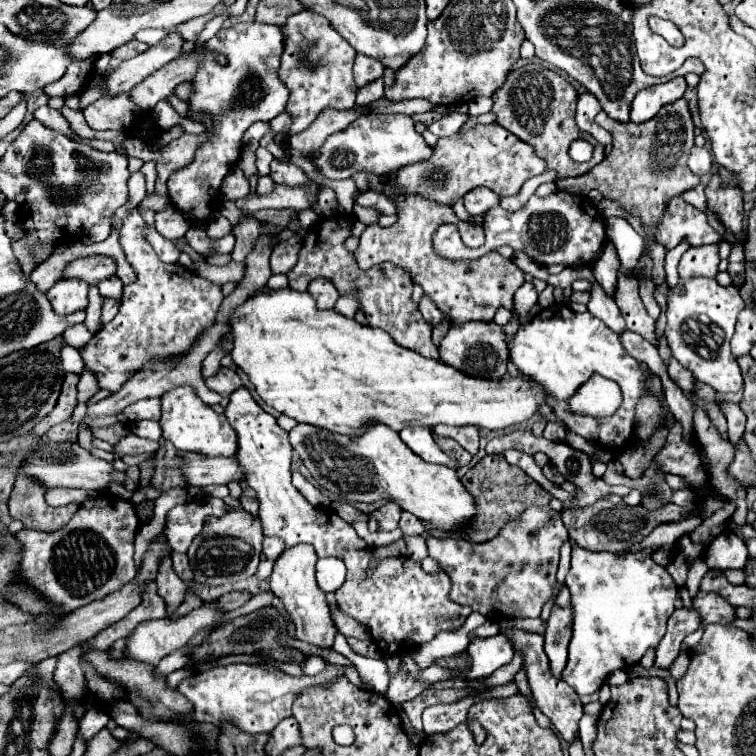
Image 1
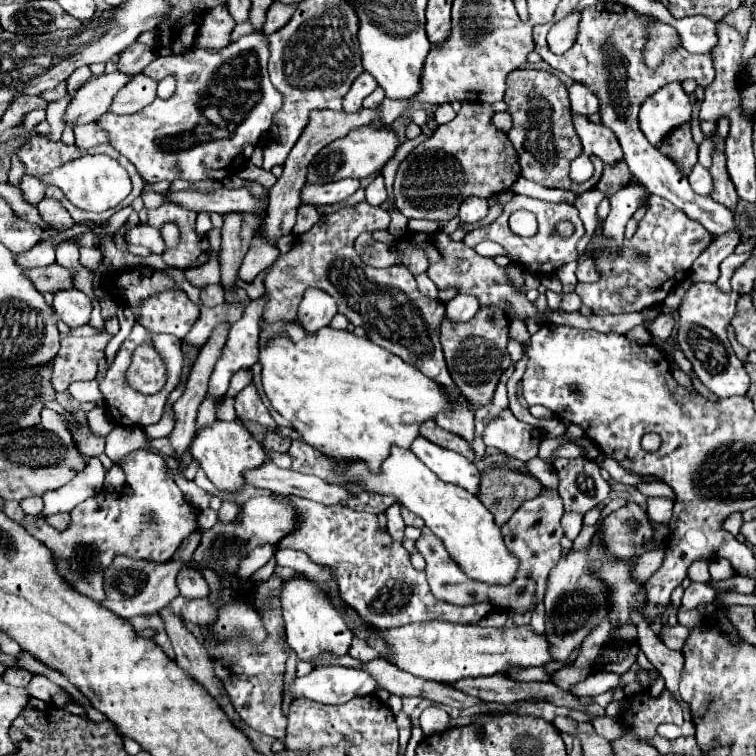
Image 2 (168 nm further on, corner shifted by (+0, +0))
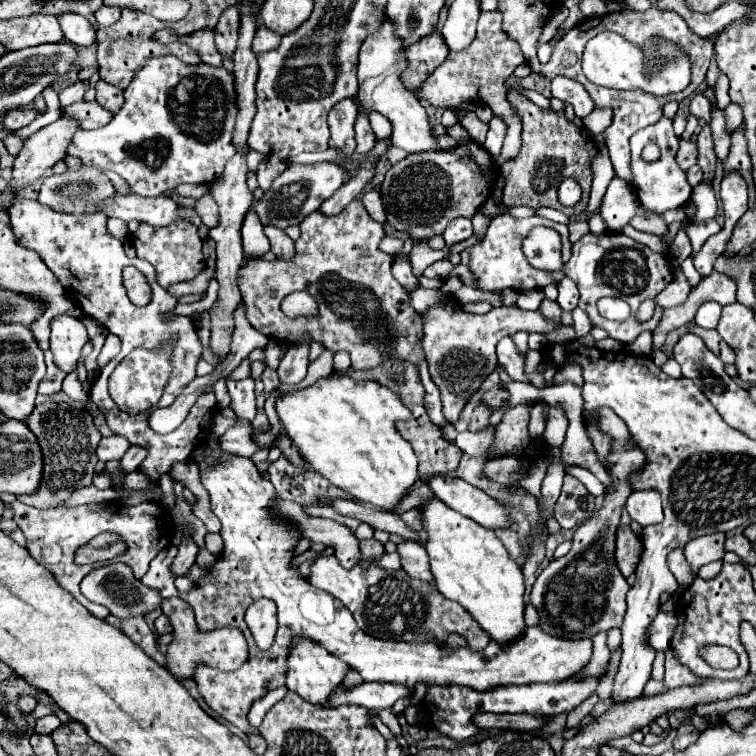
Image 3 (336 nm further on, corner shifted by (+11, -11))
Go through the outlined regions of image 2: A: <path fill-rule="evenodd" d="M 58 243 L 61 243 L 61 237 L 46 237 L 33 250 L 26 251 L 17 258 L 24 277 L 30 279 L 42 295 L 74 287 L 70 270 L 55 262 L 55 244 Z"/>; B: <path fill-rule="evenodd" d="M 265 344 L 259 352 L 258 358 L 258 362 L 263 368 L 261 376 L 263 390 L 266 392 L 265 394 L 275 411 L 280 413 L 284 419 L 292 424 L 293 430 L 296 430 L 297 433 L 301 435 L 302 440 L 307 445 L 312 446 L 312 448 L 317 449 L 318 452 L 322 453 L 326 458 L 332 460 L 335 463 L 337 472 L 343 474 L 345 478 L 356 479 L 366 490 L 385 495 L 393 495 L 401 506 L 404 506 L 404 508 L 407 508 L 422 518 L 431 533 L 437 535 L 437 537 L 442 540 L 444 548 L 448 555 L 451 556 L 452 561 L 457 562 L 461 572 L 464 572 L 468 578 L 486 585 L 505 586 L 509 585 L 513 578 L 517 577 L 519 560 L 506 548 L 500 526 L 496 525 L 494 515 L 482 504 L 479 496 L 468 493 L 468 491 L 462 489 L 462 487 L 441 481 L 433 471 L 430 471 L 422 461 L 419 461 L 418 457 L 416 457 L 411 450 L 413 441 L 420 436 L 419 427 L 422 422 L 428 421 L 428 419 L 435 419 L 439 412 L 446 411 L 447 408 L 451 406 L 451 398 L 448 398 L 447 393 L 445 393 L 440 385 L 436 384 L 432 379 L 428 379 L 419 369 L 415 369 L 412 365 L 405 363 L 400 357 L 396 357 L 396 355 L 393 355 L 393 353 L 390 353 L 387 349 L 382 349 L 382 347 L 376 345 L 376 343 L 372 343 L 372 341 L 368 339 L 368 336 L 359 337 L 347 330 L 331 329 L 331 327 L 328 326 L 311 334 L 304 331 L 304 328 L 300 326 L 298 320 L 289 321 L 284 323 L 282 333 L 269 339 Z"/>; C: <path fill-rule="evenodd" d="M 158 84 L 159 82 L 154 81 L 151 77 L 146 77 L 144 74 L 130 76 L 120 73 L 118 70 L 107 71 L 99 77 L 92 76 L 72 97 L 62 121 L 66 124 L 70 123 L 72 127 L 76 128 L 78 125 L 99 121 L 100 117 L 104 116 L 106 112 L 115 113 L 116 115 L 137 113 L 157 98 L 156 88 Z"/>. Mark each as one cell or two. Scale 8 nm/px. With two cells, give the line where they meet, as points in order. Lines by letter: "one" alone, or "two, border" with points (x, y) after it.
A: two, border (55, 262), (39, 266), (23, 270)
B: two, border (410, 450), (394, 445), (381, 463), (377, 473), (370, 472), (361, 460), (335, 464)
C: two, border (133, 76), (112, 98), (109, 104), (109, 111)

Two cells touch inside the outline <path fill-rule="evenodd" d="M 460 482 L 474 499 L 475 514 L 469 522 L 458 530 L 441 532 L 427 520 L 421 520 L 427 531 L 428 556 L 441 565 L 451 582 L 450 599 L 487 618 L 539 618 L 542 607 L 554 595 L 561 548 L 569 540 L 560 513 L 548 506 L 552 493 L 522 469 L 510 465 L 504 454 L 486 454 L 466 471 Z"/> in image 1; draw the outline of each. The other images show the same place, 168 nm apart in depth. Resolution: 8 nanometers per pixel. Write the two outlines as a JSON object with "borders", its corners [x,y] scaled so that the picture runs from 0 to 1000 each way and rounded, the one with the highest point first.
{"borders":[[[[643,601],[627,618],[616,623],[608,638],[619,652],[624,653],[628,668],[627,684],[623,684],[612,697],[598,704],[583,704],[583,700],[573,698],[565,688],[557,688],[565,708],[581,713],[604,712],[623,718],[640,718],[656,710],[669,692],[688,684],[698,669],[725,669],[731,659],[730,652],[705,631],[693,626],[687,618],[675,615],[667,601]]],[[[698,669],[688,684],[669,692],[656,710],[640,718],[623,718],[604,712],[581,713],[563,708],[566,735],[583,747],[583,754],[590,757],[597,770],[595,792],[607,800],[619,802],[624,810],[659,820],[716,815],[717,803],[733,787],[742,725],[751,714],[751,704],[741,679],[726,669]]]]}

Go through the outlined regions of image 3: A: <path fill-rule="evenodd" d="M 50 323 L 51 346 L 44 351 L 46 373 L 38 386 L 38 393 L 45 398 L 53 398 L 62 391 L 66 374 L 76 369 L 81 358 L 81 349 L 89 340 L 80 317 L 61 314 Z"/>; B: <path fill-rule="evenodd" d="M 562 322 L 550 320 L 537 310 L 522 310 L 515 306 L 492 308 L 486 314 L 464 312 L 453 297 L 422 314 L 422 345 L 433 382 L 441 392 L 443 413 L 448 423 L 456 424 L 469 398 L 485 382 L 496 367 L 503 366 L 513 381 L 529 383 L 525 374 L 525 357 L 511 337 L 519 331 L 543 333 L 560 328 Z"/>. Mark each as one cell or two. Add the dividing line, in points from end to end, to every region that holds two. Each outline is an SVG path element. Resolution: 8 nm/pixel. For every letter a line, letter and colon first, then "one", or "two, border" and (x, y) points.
A: two, border (50, 348), (53, 360), (66, 373)
B: two, border (510, 337), (506, 336), (495, 346), (497, 363), (499, 365)

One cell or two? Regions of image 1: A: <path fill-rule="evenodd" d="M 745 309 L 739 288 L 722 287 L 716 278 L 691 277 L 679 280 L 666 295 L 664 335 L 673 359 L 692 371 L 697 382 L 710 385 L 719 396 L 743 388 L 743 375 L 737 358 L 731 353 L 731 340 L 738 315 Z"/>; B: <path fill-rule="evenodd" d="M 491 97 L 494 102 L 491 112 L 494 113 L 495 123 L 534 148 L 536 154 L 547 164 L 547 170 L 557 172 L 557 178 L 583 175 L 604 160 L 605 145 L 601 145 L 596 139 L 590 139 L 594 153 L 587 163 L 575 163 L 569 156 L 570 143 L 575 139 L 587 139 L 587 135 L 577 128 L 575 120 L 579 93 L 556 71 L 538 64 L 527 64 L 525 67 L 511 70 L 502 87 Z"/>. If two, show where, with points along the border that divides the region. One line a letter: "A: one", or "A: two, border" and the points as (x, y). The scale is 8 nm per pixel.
A: one
B: one

